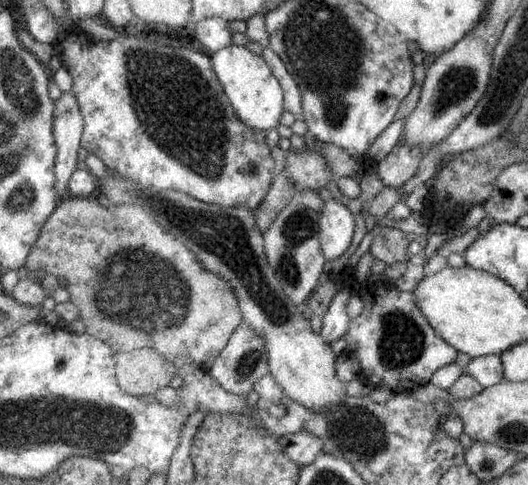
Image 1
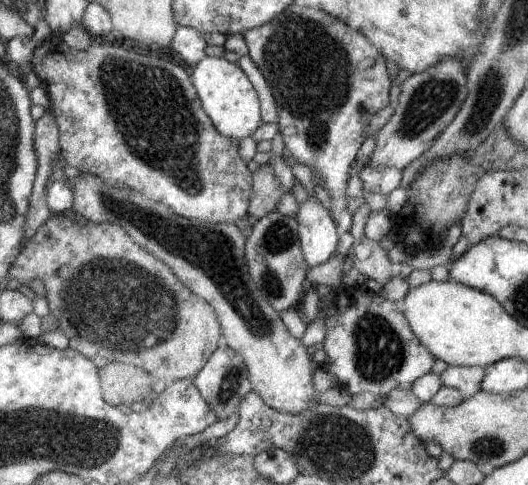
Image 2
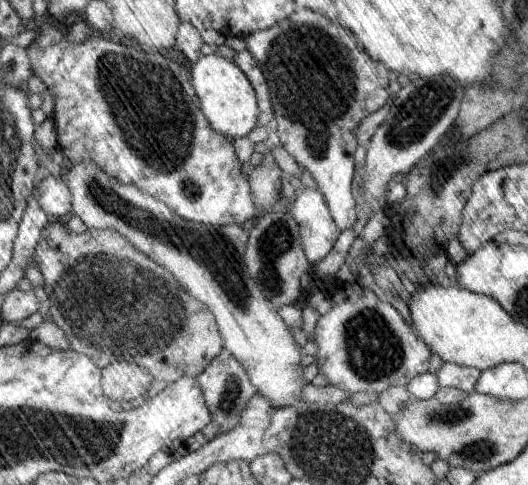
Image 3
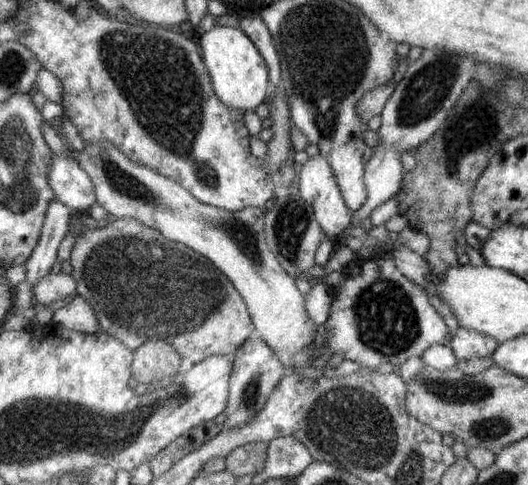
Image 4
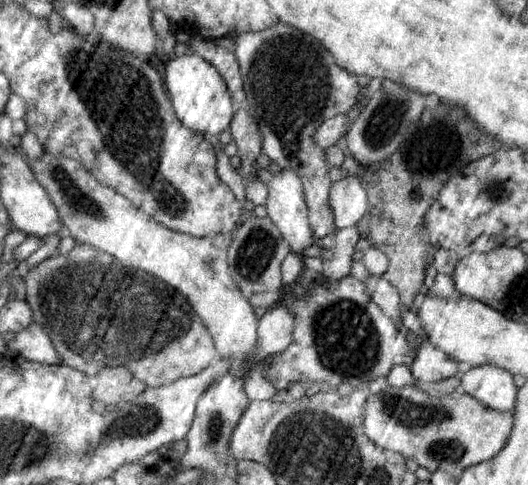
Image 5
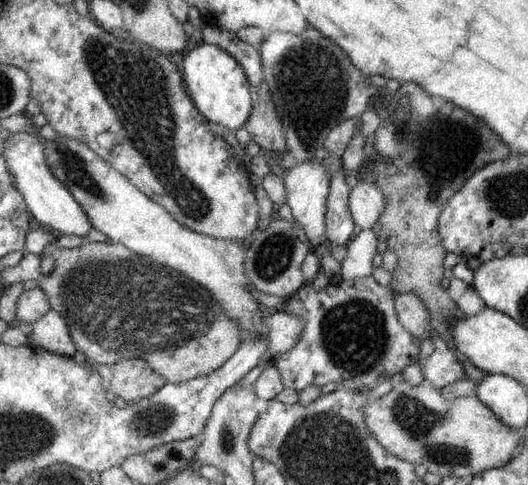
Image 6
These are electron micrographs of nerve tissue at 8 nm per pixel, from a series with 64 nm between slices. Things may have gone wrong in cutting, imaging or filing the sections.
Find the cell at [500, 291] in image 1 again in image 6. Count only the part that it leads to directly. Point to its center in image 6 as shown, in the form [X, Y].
[498, 345]

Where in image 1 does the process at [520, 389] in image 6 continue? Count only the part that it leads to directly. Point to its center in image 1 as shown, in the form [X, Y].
[524, 363]

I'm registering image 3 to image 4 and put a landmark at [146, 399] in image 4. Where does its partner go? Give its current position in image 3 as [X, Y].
[122, 413]

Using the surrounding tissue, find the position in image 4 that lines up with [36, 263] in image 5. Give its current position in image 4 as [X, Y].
[80, 239]

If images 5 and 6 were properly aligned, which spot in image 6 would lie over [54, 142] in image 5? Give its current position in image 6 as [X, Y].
[76, 137]

